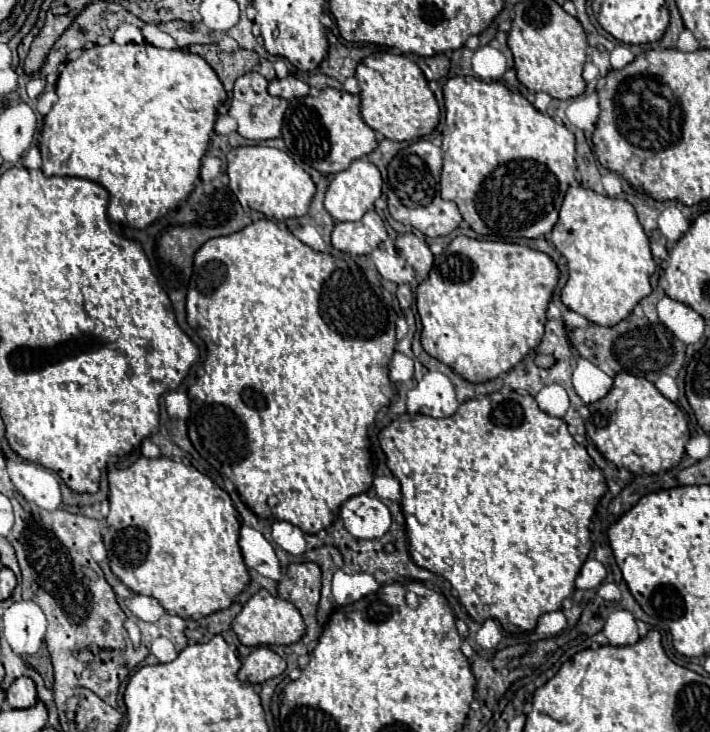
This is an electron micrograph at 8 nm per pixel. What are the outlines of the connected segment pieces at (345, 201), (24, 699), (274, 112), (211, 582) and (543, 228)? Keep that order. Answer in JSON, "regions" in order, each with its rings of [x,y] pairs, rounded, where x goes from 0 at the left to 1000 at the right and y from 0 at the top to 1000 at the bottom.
{"regions":[[[[501,217],[493,223],[487,234],[479,234],[470,239],[470,247],[459,258],[456,283],[470,296],[470,302],[504,302],[518,286],[527,283],[527,275],[538,264],[538,242],[527,223]]],[[[25,925],[8,944],[8,963],[17,969],[37,969],[51,960],[51,936],[42,925]]],[[[346,100],[346,102],[335,105],[330,113],[330,130],[327,130],[321,157],[335,165],[335,182],[346,190],[355,190],[355,193],[394,187],[397,160],[400,160],[400,152],[406,146],[403,135],[380,133],[375,119],[377,119],[377,111],[366,100]]],[[[197,624],[177,641],[155,641],[152,660],[155,701],[149,706],[146,745],[158,783],[189,810],[223,818],[237,837],[248,837],[256,846],[287,846],[296,837],[321,832],[352,794],[335,745],[338,709],[324,676],[293,649],[237,624]]],[[[637,105],[625,116],[628,176],[623,182],[625,231],[620,245],[620,264],[639,275],[654,302],[676,321],[696,321],[710,327],[758,327],[777,316],[797,258],[808,247],[808,184],[775,157],[752,149],[732,127],[718,124],[704,111],[679,111]]]]}

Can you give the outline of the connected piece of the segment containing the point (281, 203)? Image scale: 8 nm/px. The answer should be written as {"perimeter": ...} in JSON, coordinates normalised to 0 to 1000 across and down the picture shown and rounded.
{"perimeter":[[[369,198],[332,201],[318,212],[318,223],[318,236],[324,242],[321,253],[341,283],[352,283],[386,299],[425,296],[434,288],[445,255],[437,239],[400,206]]]}

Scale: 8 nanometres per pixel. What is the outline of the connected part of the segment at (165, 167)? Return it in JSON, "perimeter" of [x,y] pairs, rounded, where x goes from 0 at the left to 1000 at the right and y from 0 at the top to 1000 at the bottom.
{"perimeter":[[[152,59],[152,61],[135,61],[124,70],[118,70],[107,83],[93,86],[90,97],[82,105],[79,127],[82,127],[82,138],[73,143],[70,154],[62,160],[62,171],[59,171],[59,190],[56,190],[59,236],[65,242],[73,242],[73,239],[115,242],[115,245],[127,245],[127,247],[144,253],[155,264],[152,299],[161,302],[161,305],[180,307],[186,313],[208,310],[211,305],[217,305],[220,299],[225,299],[228,294],[234,294],[237,288],[251,283],[251,277],[259,275],[270,264],[273,250],[276,250],[279,236],[282,236],[282,220],[290,212],[293,198],[296,198],[296,184],[301,182],[304,143],[313,141],[315,133],[318,133],[318,124],[315,124],[307,102],[301,100],[301,94],[282,75],[265,72],[262,67],[239,67],[239,70],[237,67],[223,67],[223,64],[208,61],[208,59],[206,61]]]}

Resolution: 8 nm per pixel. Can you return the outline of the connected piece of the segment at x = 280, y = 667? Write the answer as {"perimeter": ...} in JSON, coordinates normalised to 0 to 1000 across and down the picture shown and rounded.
{"perimeter":[[[377,884],[358,887],[341,906],[335,928],[344,933],[372,933],[392,925],[403,914],[403,903]]]}

